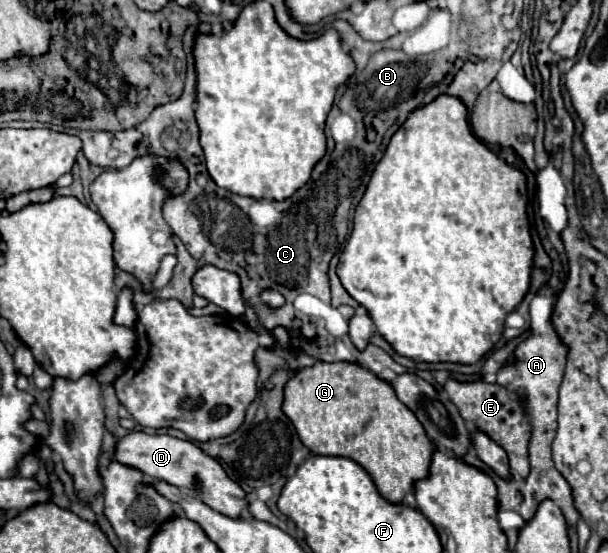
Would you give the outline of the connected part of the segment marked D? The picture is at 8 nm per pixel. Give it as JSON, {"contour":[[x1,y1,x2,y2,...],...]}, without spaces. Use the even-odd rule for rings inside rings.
{"contour":[[131,432,115,444,115,460,141,470,149,478,161,478,163,482,169,482,181,490,199,494,209,508,221,510,221,514,229,514,229,518,241,518,243,510,249,506,245,490,229,478,229,474,215,458,207,456,193,442,185,442,173,436,149,436,143,432]]}

